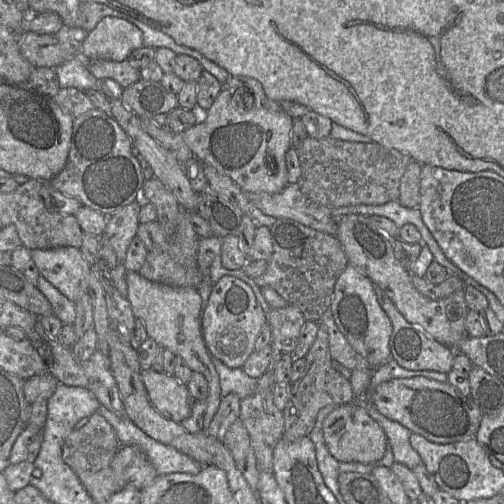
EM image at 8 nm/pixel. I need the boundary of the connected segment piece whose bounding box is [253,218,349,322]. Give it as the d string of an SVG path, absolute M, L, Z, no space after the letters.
M276 218L269 230L273 253L267 261L266 271L254 278L254 282L260 288L273 288L289 304L298 307L306 321L320 322L322 315L330 308L335 283L349 263L341 243L336 236L328 235L287 218Z

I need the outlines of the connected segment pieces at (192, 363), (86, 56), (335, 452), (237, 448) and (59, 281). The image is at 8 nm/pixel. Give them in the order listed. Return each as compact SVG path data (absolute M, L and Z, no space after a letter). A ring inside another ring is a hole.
M128 270L126 283L128 287L126 298L130 303L135 319L140 319L144 323L148 338L153 339L160 347L170 350L177 357L182 357L192 371L199 372L205 377L208 385L207 397L203 400L193 400L191 415L181 424L191 433L207 432L222 397L219 375L202 337L199 319L201 296L198 290L152 282L138 272Z
M107 16L88 33L82 42L79 56L85 61L100 59L121 62L142 46L143 34L137 26Z
M358 401L338 405L322 424L324 441L331 455L339 462L373 463L382 459L388 439L383 428L374 421Z
M240 418L229 427L221 442L232 455L236 467L243 474L251 489L256 492L260 470L249 434Z
M79 248L33 249L31 260L40 274L72 302L88 293L92 267Z

